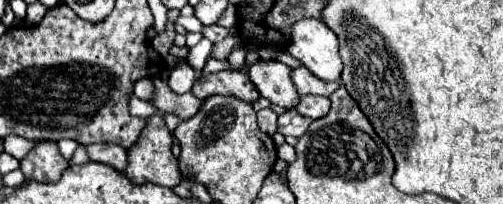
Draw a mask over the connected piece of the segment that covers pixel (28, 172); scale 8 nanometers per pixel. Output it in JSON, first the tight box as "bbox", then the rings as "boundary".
{"bbox":[21,141,69,181],"boundary":[[[41,141],[35,145],[33,151],[29,151],[21,161],[21,171],[27,179],[33,181],[57,181],[61,173],[67,169],[69,161],[59,153],[59,147],[55,141]]]}

